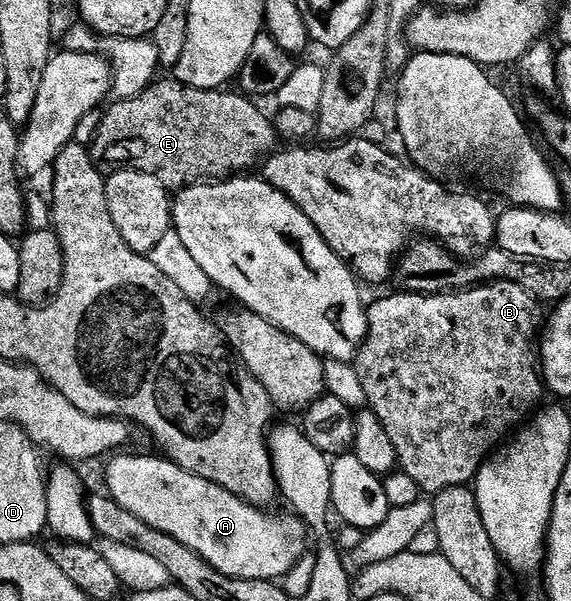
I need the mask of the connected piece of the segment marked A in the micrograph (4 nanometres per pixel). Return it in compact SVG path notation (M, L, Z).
M126 454L115 455L106 468L108 495L120 502L128 514L136 514L148 526L164 530L176 542L184 542L188 550L200 554L220 574L241 580L278 582L301 562L308 529L298 516L269 516L269 511L244 502L196 474L188 474L188 470L161 455L122 455Z

